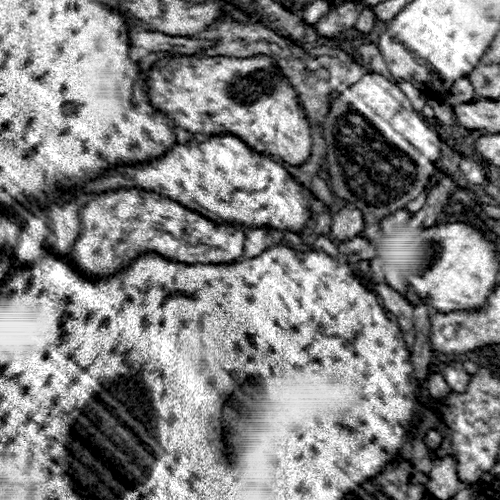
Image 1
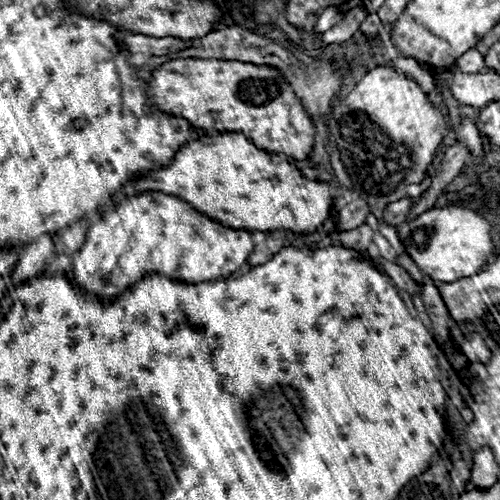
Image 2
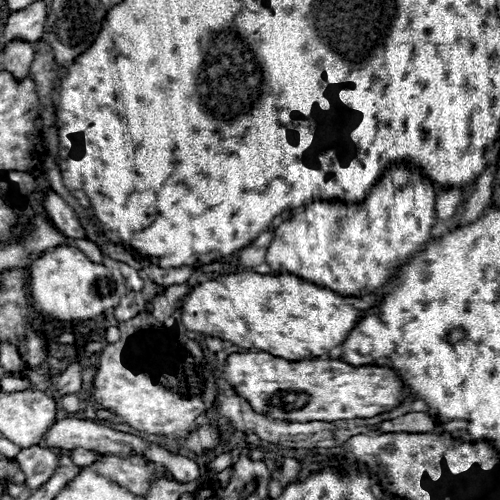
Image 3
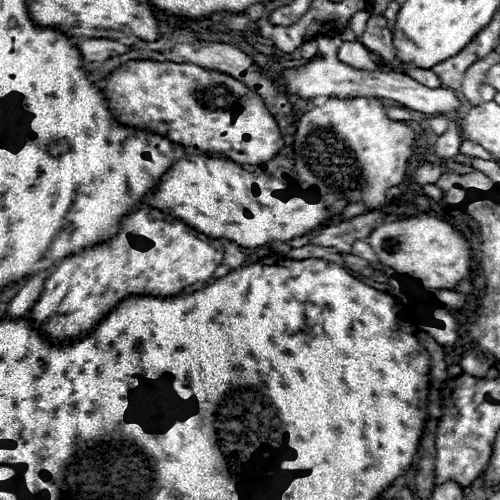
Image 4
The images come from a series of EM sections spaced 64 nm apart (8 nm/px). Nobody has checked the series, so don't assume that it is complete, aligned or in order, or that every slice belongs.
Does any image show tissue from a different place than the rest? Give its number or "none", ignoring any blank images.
none

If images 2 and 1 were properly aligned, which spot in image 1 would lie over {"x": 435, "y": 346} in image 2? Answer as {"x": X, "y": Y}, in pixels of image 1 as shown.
{"x": 416, "y": 370}

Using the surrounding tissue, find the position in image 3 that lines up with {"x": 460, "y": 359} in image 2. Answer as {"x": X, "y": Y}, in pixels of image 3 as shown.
{"x": 38, "y": 169}

